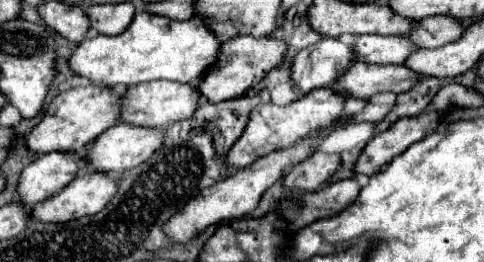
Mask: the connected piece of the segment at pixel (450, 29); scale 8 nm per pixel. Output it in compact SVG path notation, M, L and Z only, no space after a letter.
M430 16L416 24L408 34L416 40L416 48L440 48L450 42L458 42L464 34L464 26L452 16Z

